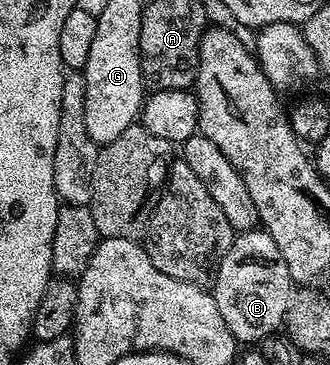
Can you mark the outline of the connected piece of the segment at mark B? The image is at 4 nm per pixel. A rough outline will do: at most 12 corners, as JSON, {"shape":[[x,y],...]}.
{"shape":[[265,230],[235,235],[212,282],[235,341],[283,325],[294,281]]}

